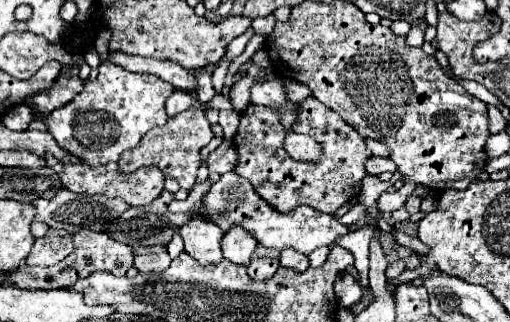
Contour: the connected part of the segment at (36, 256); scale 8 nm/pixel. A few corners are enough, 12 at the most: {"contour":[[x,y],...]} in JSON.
{"contour":[[49,229],[27,265],[51,267],[73,251],[73,235]]}

